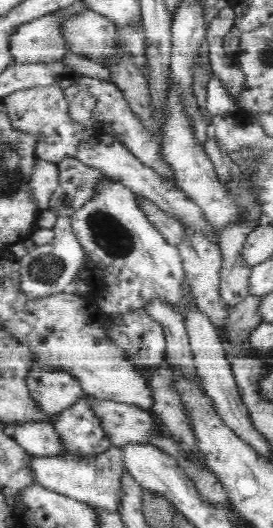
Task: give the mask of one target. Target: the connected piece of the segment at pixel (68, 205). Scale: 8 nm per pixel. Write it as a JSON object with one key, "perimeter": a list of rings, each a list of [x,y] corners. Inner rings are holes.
{"perimeter":[[[73,158],[57,161],[59,181],[49,197],[48,210],[56,216],[71,216],[93,193],[93,185],[105,175]]]}

